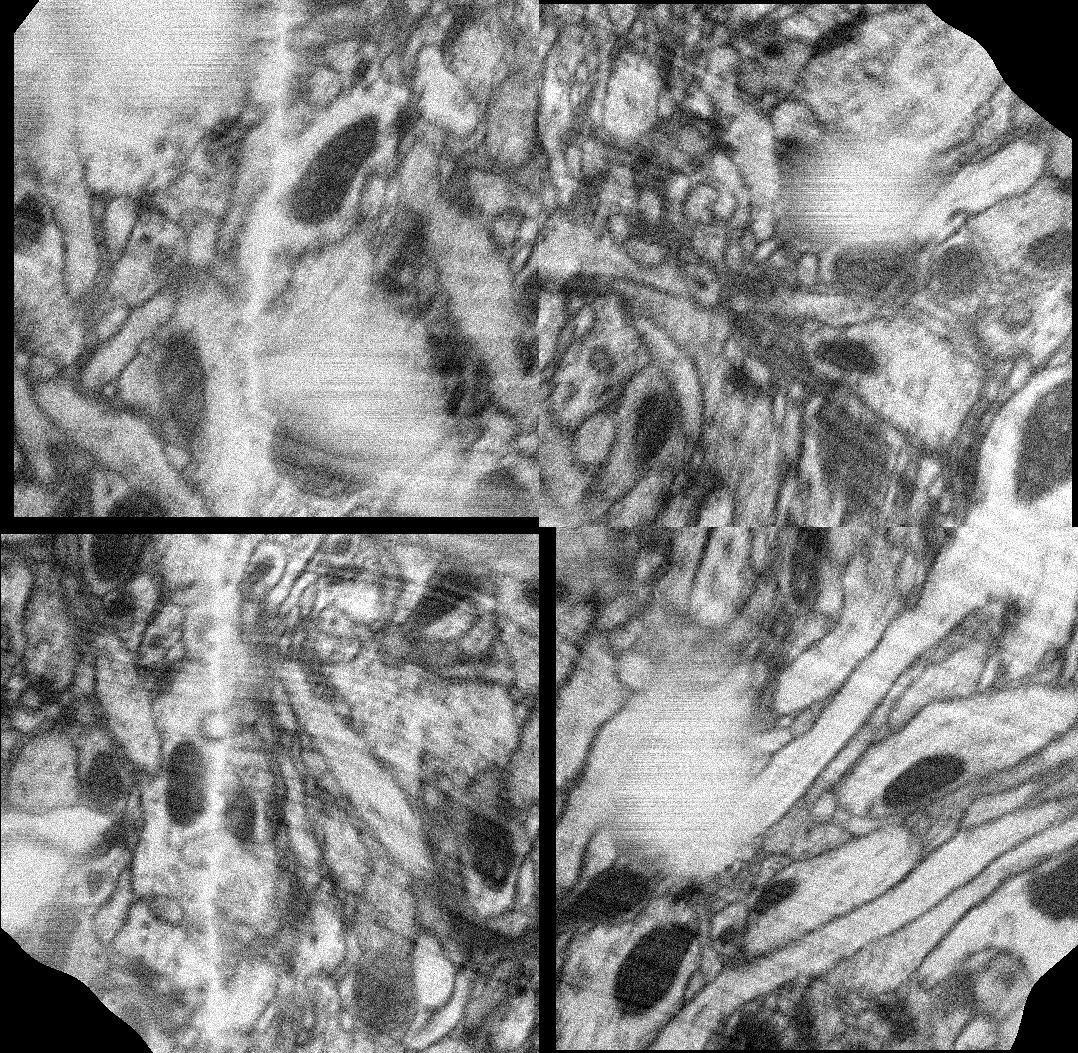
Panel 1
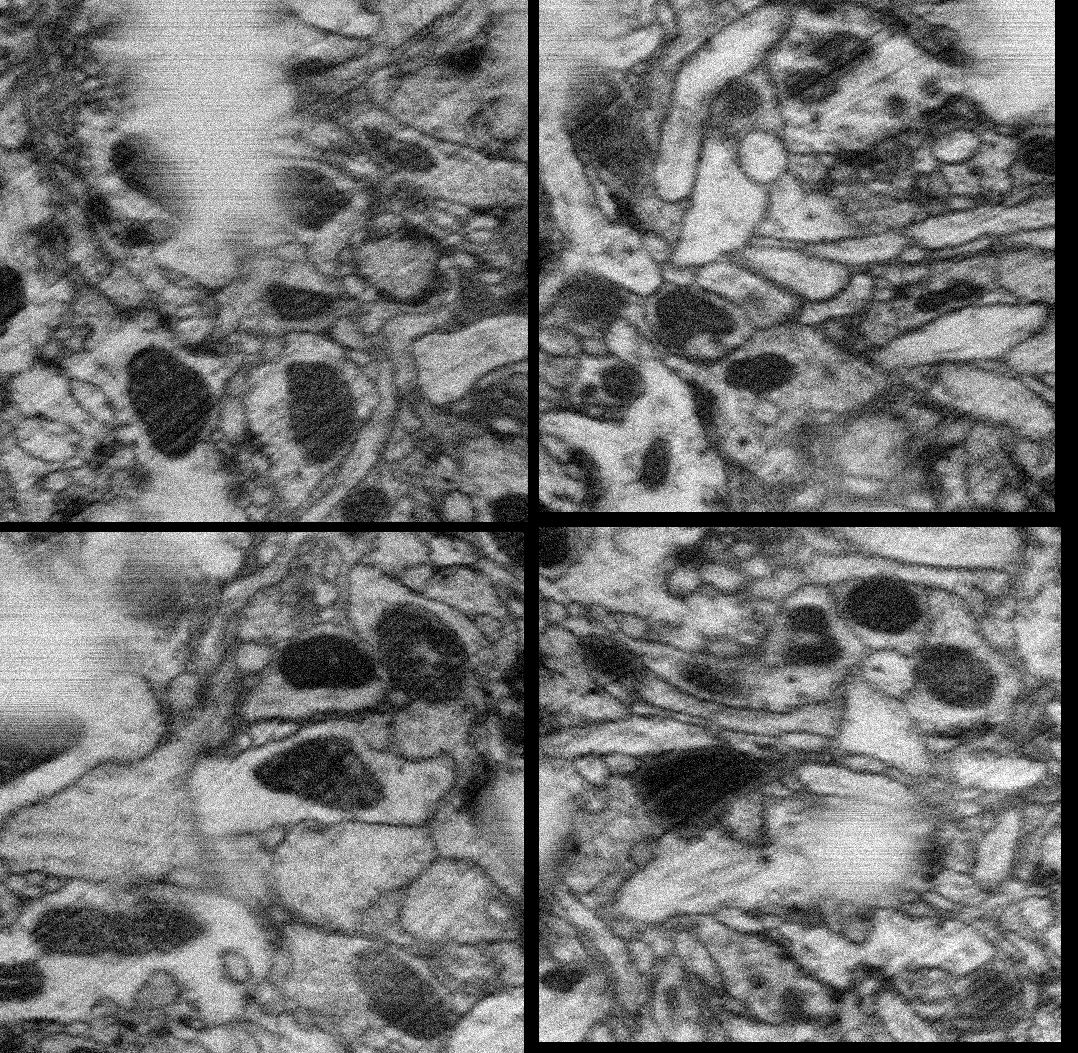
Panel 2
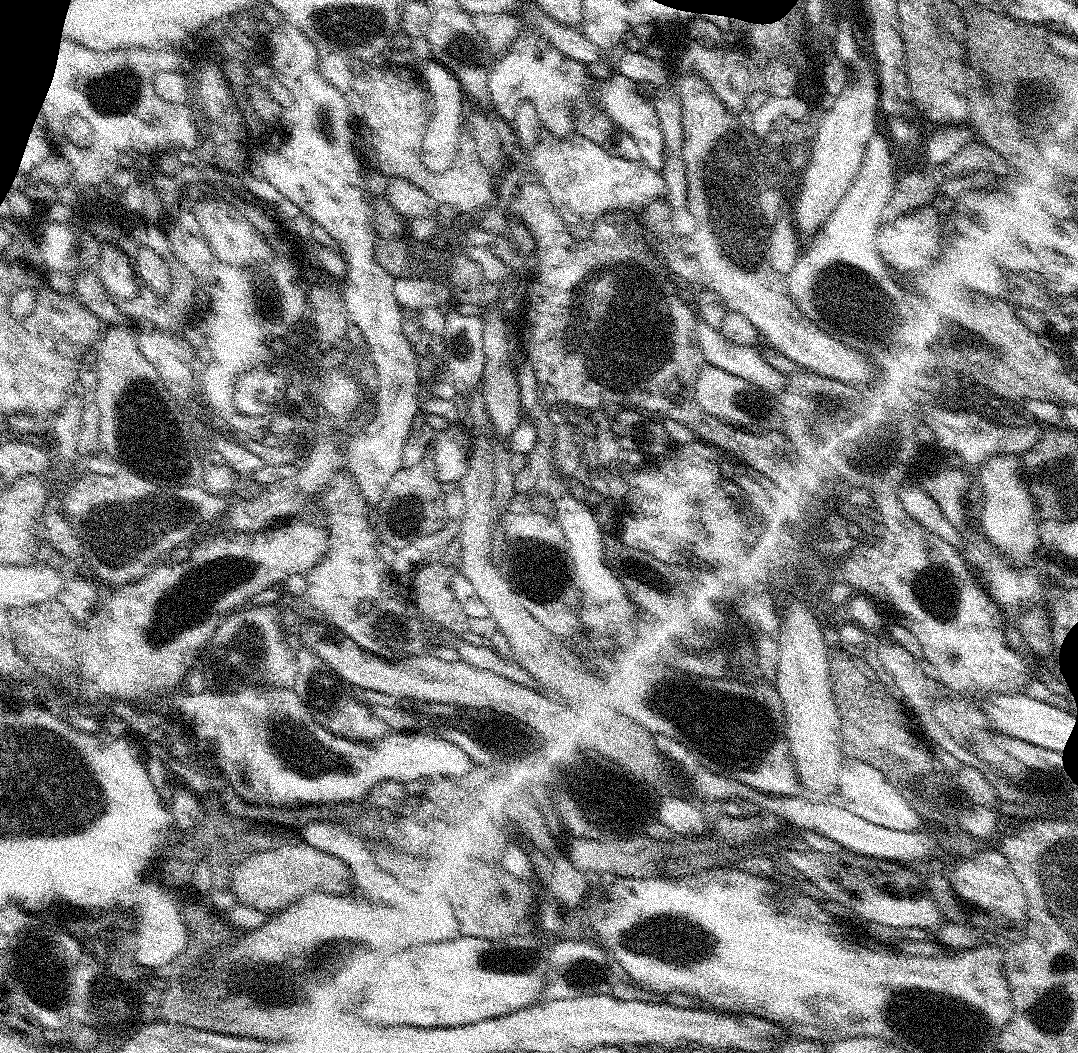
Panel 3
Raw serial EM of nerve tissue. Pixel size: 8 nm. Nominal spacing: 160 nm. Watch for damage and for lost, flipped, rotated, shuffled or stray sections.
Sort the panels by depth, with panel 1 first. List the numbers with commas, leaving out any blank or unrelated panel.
1, 3, 2

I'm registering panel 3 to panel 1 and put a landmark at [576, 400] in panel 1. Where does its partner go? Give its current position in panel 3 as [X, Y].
[458, 454]

